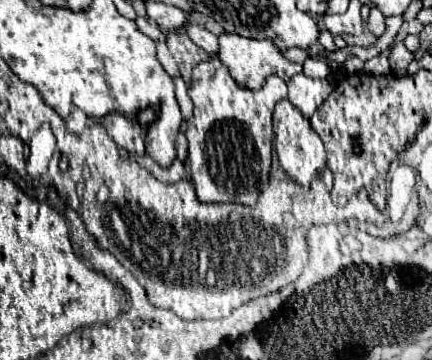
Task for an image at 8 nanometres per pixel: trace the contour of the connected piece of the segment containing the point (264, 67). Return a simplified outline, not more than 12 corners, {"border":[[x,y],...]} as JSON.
{"border":[[220,35],[220,61],[238,85],[302,73],[270,39]]}

